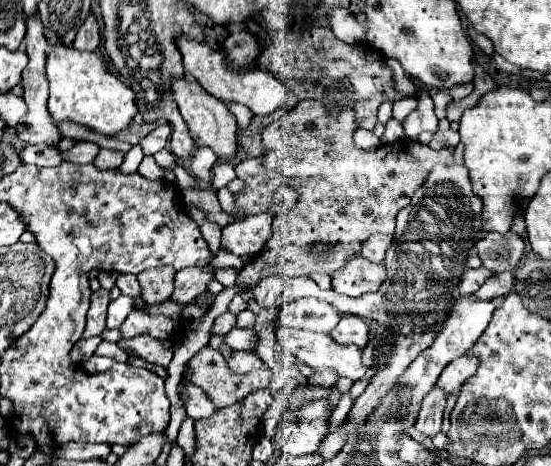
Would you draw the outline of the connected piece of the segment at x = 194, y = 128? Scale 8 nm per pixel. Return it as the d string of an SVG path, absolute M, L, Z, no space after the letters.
M188 75L172 79L172 89L170 89L170 97L178 103L180 113L184 117L184 121L188 123L190 135L196 141L198 147L208 145L214 149L214 153L218 155L218 159L232 159L236 153L236 117L228 111L226 103L222 103L220 99L214 99L214 95L206 95L206 91L202 91L202 87L198 87L198 81L190 79Z

